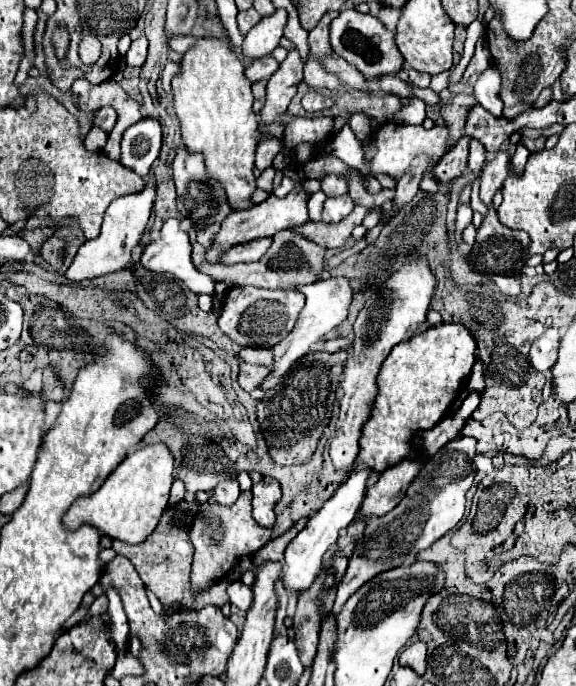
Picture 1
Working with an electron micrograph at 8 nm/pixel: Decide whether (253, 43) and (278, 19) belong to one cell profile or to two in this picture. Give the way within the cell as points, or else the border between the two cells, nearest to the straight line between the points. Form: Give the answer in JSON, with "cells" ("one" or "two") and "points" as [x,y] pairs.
{"cells":"one","points":[[264,30]]}

